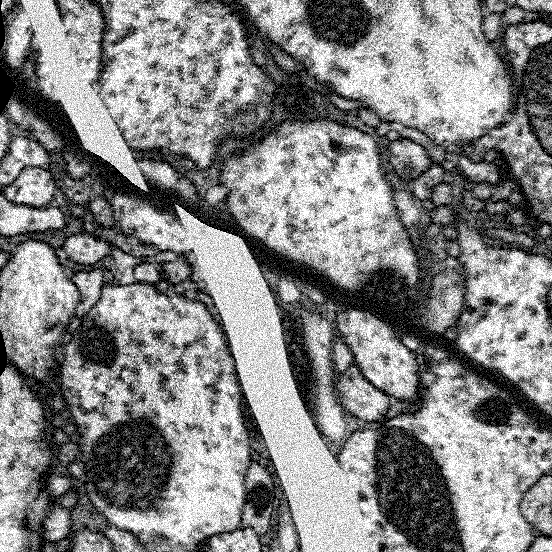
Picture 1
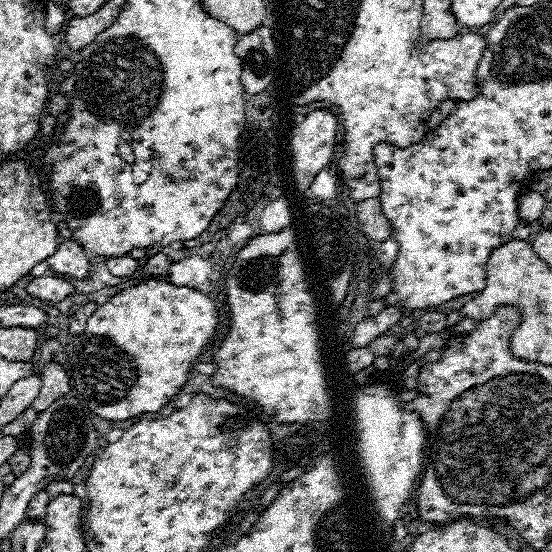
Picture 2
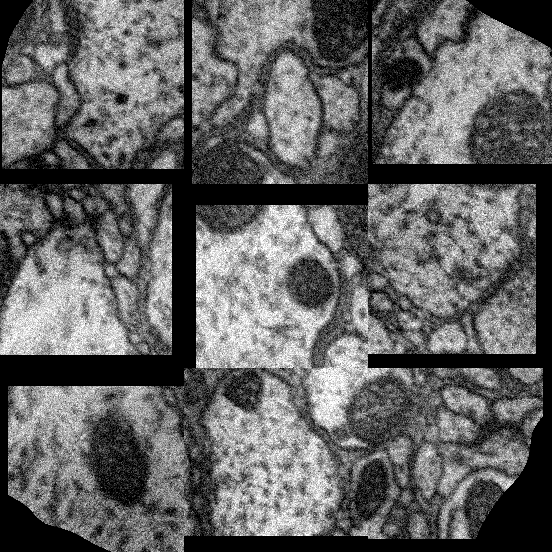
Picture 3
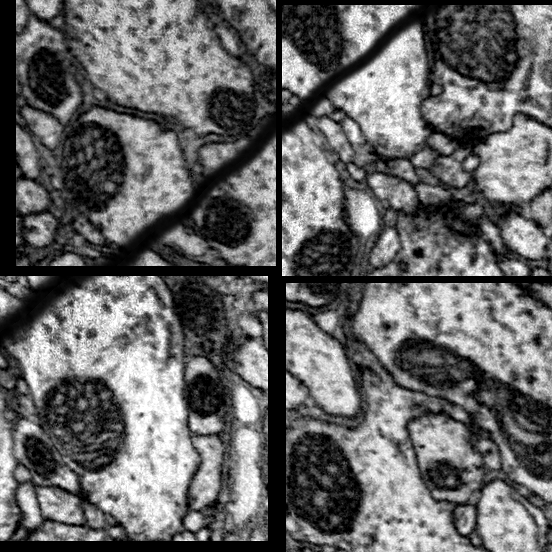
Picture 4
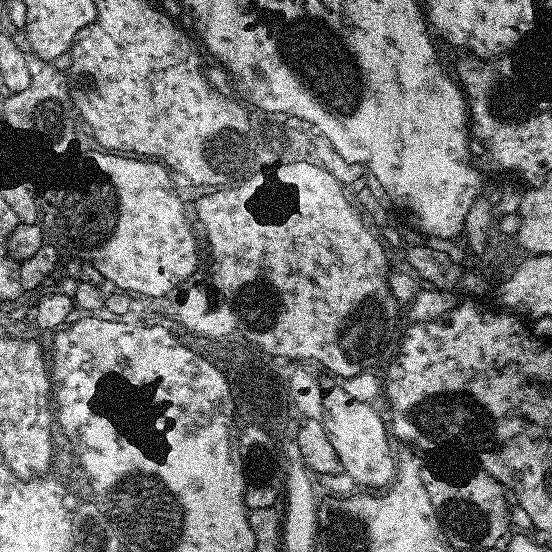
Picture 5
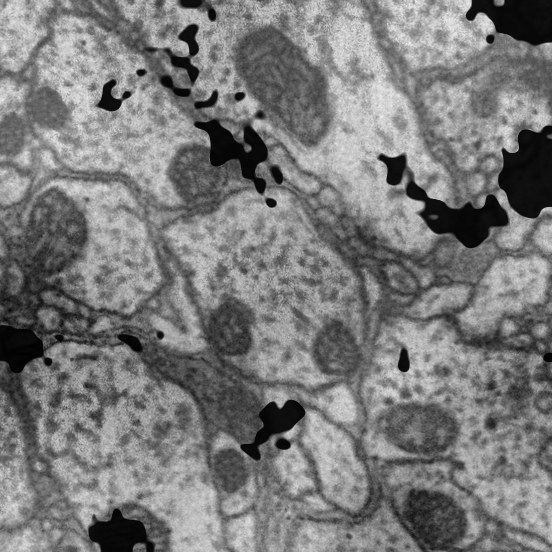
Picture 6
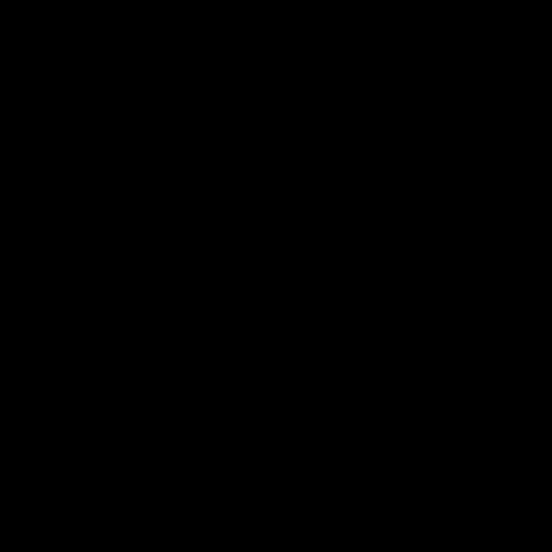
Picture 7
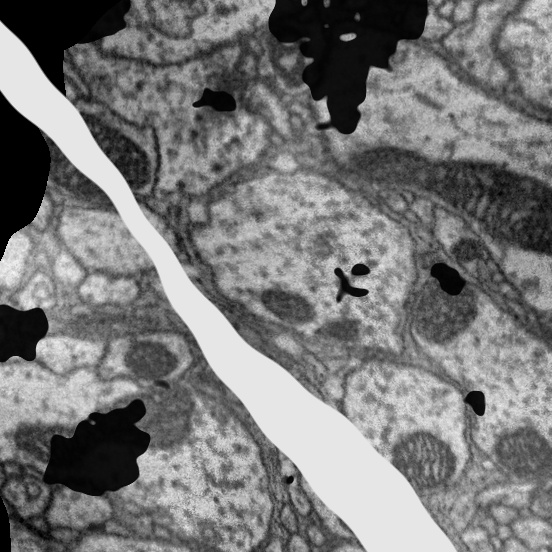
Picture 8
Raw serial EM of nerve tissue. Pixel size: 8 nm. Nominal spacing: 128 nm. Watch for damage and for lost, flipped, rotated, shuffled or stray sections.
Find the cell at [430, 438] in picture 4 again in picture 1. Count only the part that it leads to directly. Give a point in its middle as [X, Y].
[537, 505]

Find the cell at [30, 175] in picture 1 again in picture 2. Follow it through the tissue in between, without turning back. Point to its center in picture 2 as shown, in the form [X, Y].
[18, 345]

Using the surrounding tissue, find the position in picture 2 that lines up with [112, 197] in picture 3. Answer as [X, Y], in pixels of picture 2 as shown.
[383, 313]

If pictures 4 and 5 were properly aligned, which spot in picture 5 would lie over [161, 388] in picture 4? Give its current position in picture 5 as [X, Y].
[215, 471]

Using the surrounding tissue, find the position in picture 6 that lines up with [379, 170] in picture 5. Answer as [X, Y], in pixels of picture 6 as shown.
[337, 177]

